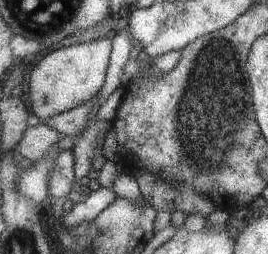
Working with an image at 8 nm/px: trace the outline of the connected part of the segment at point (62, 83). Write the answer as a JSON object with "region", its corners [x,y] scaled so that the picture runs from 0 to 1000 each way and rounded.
{"region":[[[407,150],[354,154],[213,193],[157,228],[112,291],[112,402],[134,476],[187,469],[272,433],[366,378],[399,315],[422,165]]]}

